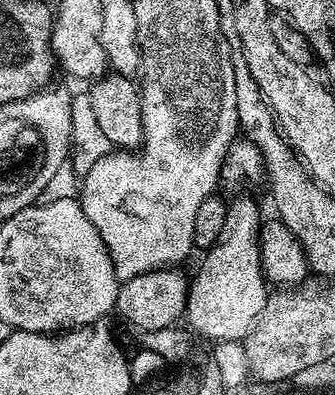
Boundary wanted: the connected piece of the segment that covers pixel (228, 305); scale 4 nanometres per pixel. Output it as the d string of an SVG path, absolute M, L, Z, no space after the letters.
M238 196L227 203L220 238L216 238L211 248L205 249L203 256L206 257L188 284L184 320L190 323L189 331L195 337L203 336L209 342L241 342L253 328L260 310L264 310L268 281L262 274L258 245L263 221L264 216L258 213L258 204L252 197Z

